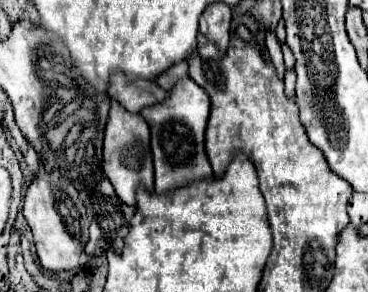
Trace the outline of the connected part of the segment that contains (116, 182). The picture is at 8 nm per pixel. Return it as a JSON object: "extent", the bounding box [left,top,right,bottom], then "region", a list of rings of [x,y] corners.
{"extent":[102,101,154,205],"region":[[[112,101],[110,117],[104,131],[104,163],[102,169],[106,177],[112,181],[116,195],[128,203],[136,205],[136,187],[142,183],[148,191],[154,189],[154,167],[152,167],[152,151],[150,151],[150,131],[148,123],[140,113],[128,113],[118,101]]]}

